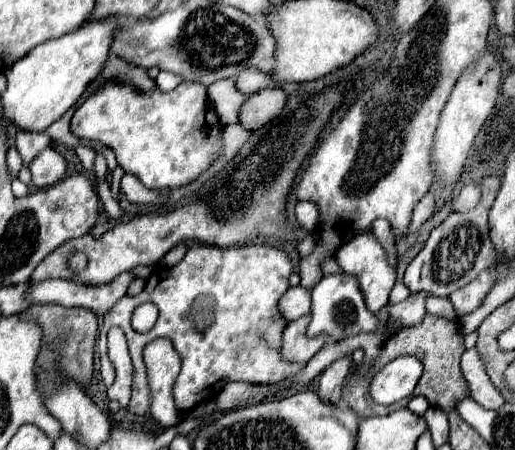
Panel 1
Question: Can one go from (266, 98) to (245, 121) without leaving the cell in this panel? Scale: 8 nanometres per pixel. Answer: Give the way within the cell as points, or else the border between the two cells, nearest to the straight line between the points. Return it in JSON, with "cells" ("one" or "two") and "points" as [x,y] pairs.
{"cells":"one","points":[[252,107]]}

